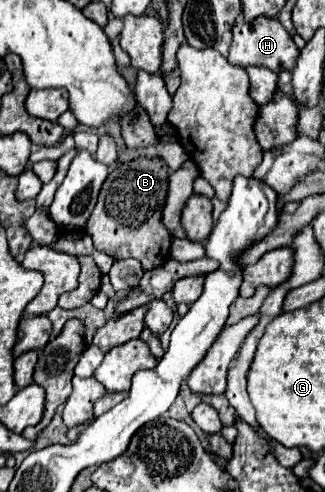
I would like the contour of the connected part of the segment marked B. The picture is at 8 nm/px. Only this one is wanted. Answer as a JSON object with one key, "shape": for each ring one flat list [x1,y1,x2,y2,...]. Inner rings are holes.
{"shape":[[135,158,111,168,85,230,97,250,109,254,113,260,135,258,143,270,153,270,169,260,173,240,169,230,161,224,161,208,165,206,169,186,169,166,165,160,161,164,153,158],[161,164,165,164,165,168,161,168]]}

